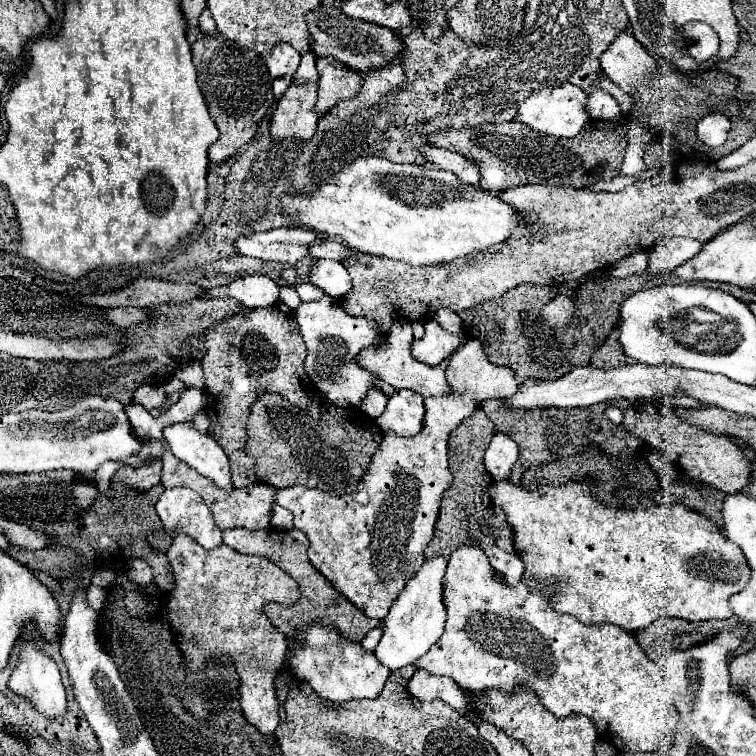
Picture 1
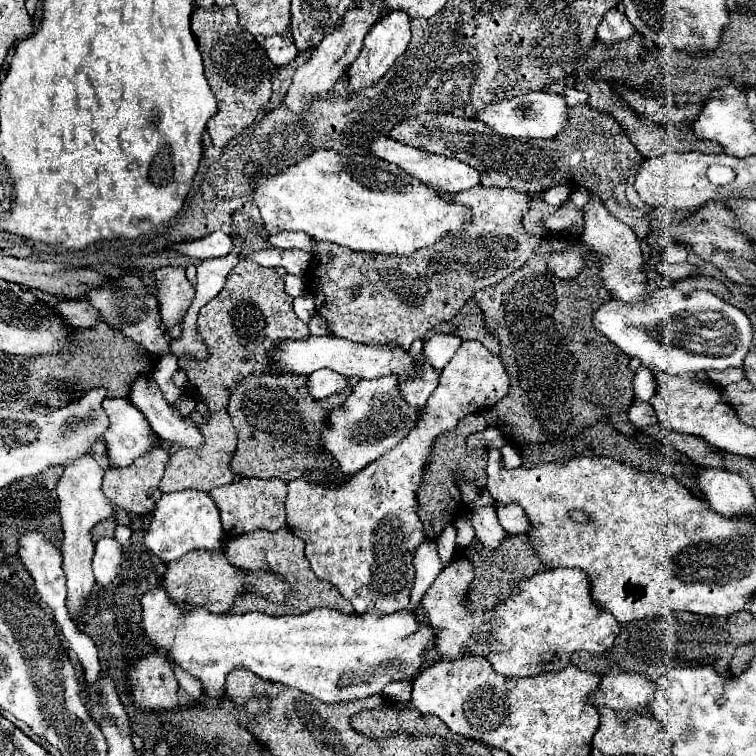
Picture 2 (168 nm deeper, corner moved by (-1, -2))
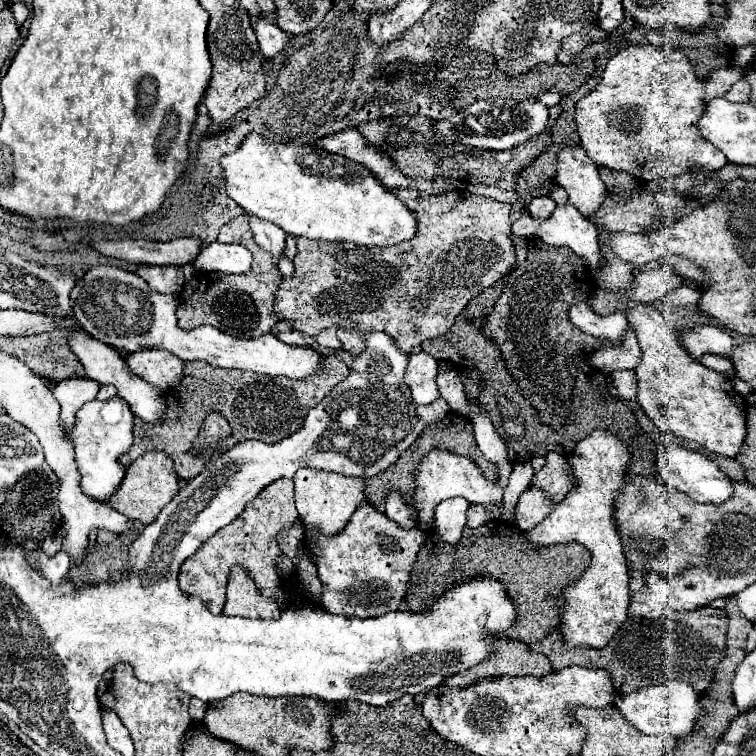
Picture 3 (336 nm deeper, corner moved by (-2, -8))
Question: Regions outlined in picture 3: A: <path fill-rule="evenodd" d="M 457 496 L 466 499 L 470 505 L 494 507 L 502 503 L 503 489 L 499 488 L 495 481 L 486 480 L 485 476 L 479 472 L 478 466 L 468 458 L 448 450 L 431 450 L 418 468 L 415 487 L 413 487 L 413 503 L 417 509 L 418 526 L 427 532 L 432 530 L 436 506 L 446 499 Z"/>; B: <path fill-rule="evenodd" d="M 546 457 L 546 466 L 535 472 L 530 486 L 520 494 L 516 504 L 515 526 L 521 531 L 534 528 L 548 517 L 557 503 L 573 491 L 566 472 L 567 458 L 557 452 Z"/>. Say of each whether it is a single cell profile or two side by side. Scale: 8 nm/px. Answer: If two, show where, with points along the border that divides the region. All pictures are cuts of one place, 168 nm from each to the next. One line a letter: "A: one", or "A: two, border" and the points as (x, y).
A: one
B: two, border (532, 483), (546, 490), (557, 502)

